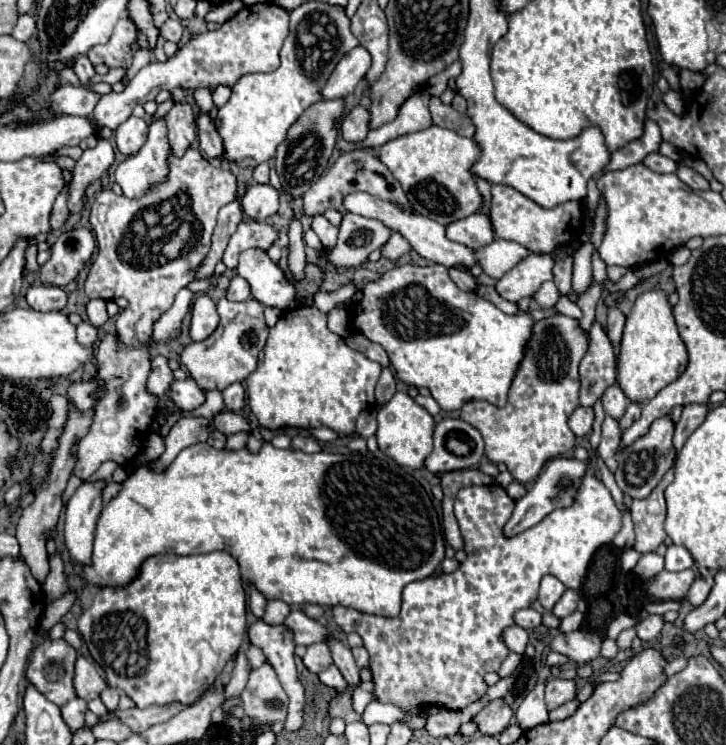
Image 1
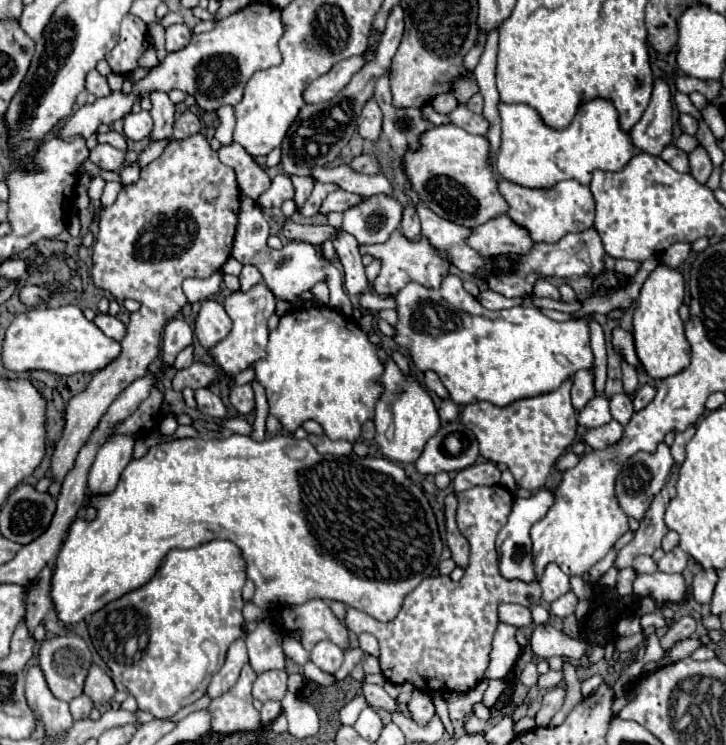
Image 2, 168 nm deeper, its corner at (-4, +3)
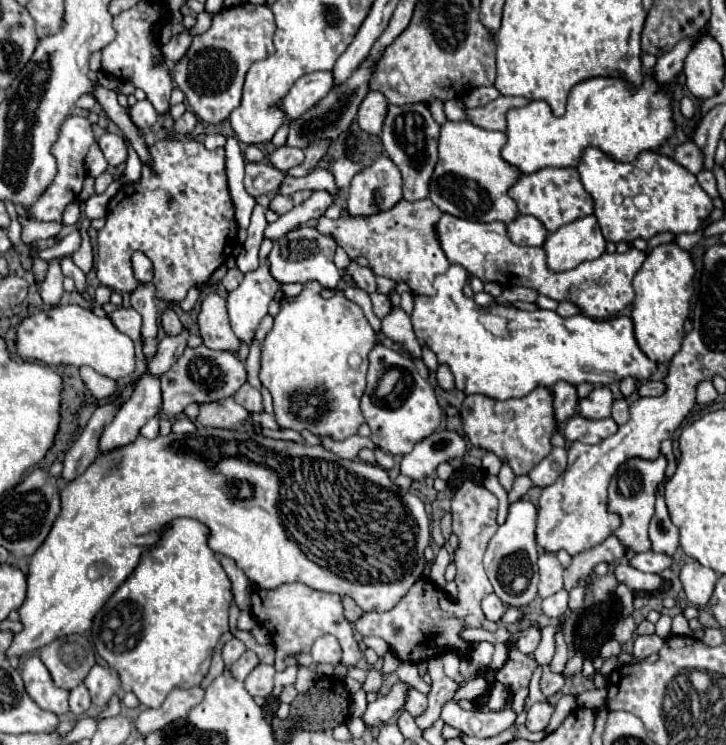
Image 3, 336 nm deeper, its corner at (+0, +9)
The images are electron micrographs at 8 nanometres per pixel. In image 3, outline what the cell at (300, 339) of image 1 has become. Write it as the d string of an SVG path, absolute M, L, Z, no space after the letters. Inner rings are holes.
M308 282L294 302L282 302L278 316L274 318L274 328L262 342L262 370L260 380L270 390L274 400L274 416L280 428L292 428L300 432L308 428L316 436L332 436L344 440L358 432L364 416L360 412L360 398L366 388L368 354L376 346L376 332L364 318L360 306L336 292L334 298L320 298L322 286L318 282ZM324 414L332 414L332 424L324 422Z

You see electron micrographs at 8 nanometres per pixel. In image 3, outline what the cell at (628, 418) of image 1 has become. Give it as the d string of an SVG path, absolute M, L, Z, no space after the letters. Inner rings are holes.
M648 380L638 388L640 396L660 396L664 392L664 384L656 382L656 380Z

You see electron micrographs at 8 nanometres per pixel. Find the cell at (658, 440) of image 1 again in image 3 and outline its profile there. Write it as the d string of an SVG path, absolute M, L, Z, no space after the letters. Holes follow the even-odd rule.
M660 454L656 460L644 460L644 458L630 458L624 464L620 464L618 472L614 474L610 488L608 488L608 510L618 512L622 516L622 526L614 532L620 542L626 548L632 548L634 552L646 552L650 550L652 542L648 540L648 524L654 516L654 492L660 480L664 480L664 470L668 466L668 460L664 454Z

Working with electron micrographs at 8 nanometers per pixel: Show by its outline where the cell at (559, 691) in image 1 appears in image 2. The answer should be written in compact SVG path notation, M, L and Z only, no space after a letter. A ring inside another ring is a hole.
M552 688L552 690L546 692L546 696L544 696L544 700L542 700L542 706L540 706L538 714L534 716L538 728L546 728L546 726L550 724L552 716L562 708L564 696L566 696L566 692L564 692L562 688Z

